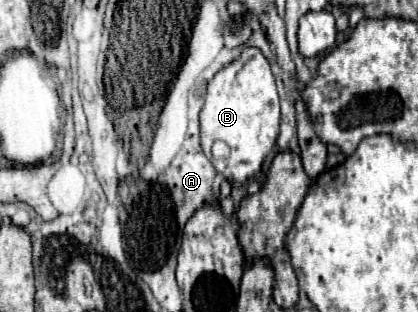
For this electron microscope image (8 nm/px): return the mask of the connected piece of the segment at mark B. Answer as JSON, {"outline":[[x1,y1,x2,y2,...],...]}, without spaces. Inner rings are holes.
{"outline":[[244,47,238,59,220,69,206,89,204,107,200,111,200,137,202,151,212,161,216,171,226,179,244,183,260,171,264,159,272,153,278,137,280,125,280,97,276,91,274,75,268,59,256,47],[222,141,228,151,224,155,214,155,214,143]]}

